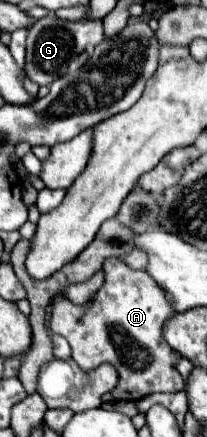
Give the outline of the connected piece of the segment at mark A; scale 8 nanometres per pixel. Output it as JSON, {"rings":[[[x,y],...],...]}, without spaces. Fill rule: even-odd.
{"rings":[[[118,258],[106,260],[104,272],[106,280],[92,302],[78,306],[66,298],[54,300],[52,332],[68,340],[72,360],[82,370],[94,370],[104,362],[116,366],[118,384],[112,394],[102,396],[102,402],[140,400],[154,392],[184,390],[184,378],[174,370],[180,354],[162,340],[162,324],[174,316],[162,288],[158,288],[144,270],[132,270]]]}

